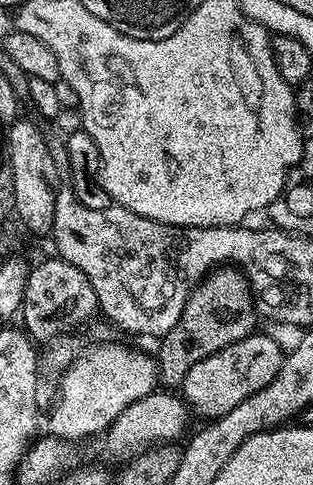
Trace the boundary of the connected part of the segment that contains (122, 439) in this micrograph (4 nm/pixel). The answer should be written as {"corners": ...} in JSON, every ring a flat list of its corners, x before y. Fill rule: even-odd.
{"corners":[[152,391,145,397,132,402,121,414,117,415,113,422,109,423,109,428,99,437,103,460,124,463,156,445,177,443,186,436,185,428,188,427,189,415,191,416,190,407,176,392,160,392]]}

